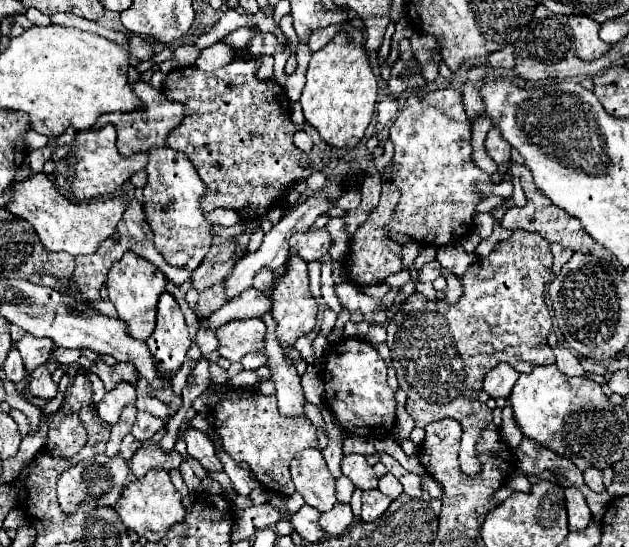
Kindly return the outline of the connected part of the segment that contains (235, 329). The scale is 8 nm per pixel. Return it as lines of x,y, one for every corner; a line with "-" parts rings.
260,318
232,320
216,330
218,352
230,362
238,362
244,354
256,352
264,340
264,322

